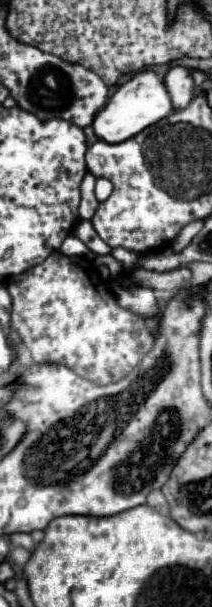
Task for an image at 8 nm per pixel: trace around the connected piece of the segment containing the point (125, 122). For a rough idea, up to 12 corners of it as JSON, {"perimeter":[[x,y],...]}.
{"perimeter":[[140,71],[92,121],[106,143],[132,139],[172,113],[162,77]]}

